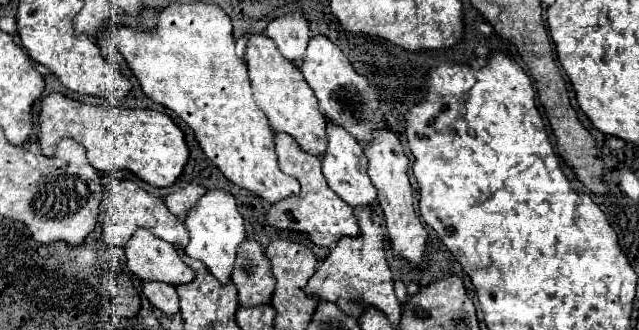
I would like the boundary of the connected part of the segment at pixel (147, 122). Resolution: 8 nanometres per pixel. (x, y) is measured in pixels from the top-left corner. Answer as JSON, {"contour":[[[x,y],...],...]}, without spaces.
{"contour":[[[50,94],[42,100],[38,122],[38,142],[46,156],[54,156],[54,146],[58,140],[72,138],[86,148],[88,160],[100,177],[113,175],[118,170],[128,170],[150,186],[168,188],[182,176],[182,170],[190,158],[184,132],[164,112],[88,106],[62,94]]]}

